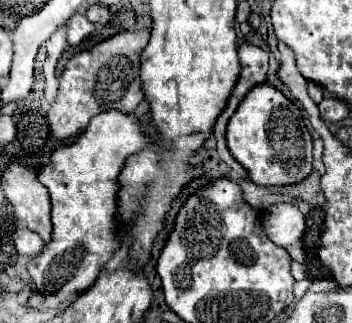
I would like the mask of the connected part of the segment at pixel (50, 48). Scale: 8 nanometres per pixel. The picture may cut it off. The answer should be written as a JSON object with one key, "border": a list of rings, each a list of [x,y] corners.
{"border":[[[67,24],[59,26],[53,36],[45,42],[45,48],[47,48],[47,54],[53,54],[57,60],[61,58],[61,54],[65,52],[67,48]]]}

